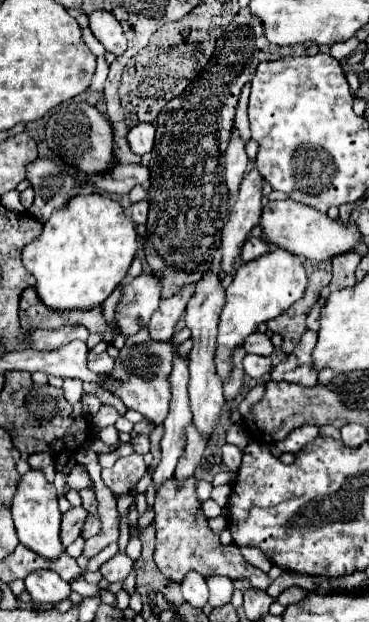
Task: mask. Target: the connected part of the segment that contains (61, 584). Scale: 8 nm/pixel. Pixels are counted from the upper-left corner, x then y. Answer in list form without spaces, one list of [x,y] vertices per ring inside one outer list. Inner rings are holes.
[[[39,569],[27,575],[25,587],[35,603],[59,603],[71,593],[69,583],[51,569]]]

